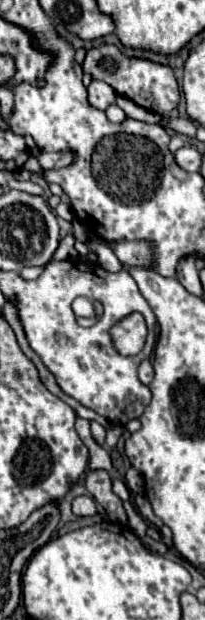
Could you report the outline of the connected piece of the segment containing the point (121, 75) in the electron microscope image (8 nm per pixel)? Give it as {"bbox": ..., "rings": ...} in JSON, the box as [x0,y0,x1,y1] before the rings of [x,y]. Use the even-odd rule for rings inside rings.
{"bbox":[83,43,181,115],"rings":[[[103,43],[103,45],[89,49],[87,55],[85,55],[85,61],[83,61],[83,71],[89,73],[93,79],[105,81],[107,85],[111,85],[115,89],[115,93],[131,99],[135,105],[139,105],[147,111],[153,111],[157,115],[169,115],[181,101],[179,85],[177,85],[173,69],[169,65],[161,65],[161,63],[155,63],[155,61],[149,61],[149,59],[139,59],[139,57],[127,57],[115,45]],[[105,55],[109,55],[117,61],[119,69],[115,73],[107,73],[97,65],[97,59],[105,57]]]}

